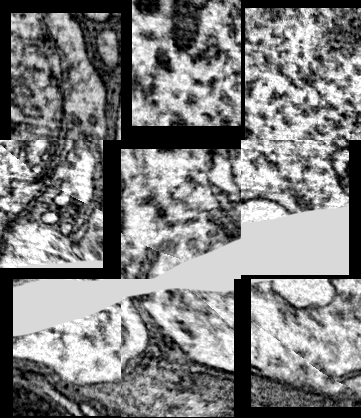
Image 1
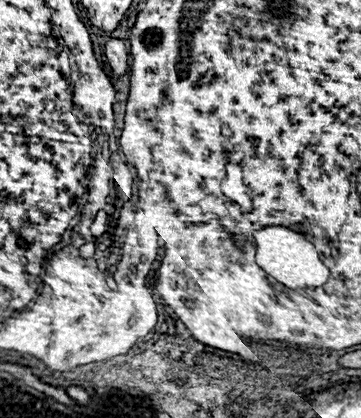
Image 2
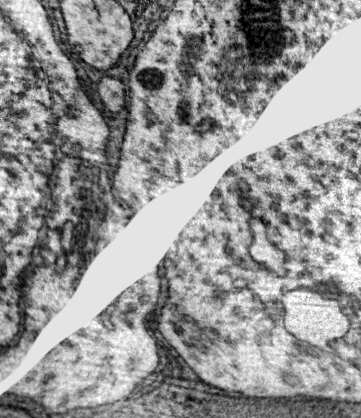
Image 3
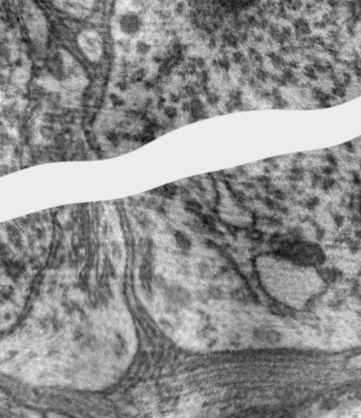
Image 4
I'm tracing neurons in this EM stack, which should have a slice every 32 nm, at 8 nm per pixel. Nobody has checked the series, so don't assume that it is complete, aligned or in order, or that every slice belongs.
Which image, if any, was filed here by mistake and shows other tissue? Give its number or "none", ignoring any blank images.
none

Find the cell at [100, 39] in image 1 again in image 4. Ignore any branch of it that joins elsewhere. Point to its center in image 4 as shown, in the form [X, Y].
[92, 47]

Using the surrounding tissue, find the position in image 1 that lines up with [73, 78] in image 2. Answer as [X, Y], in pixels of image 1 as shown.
[64, 81]

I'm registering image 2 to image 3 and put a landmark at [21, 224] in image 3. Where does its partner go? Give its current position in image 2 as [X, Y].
[57, 210]

